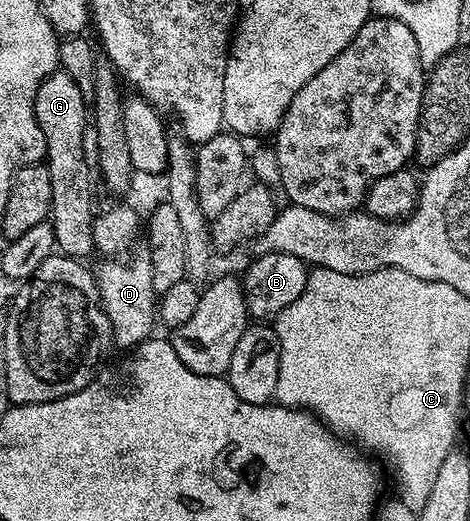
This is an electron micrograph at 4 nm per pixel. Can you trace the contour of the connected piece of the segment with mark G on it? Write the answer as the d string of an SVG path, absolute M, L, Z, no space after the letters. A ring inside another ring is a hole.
M61 68L57 69L48 78L42 80L37 88L36 98L33 102L33 114L37 125L45 140L46 154L44 163L51 179L52 202L50 203L50 225L54 232L55 245L63 255L71 259L86 260L91 253L95 253L92 230L94 229L92 210L92 180L90 178L90 165L84 158L83 136L88 126L88 102L80 93L80 86L76 85L71 76Z

